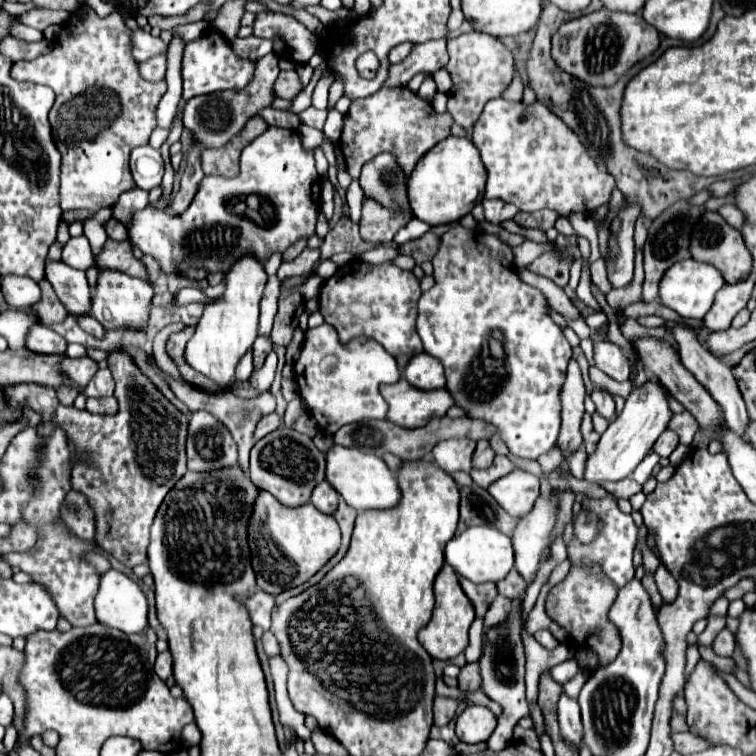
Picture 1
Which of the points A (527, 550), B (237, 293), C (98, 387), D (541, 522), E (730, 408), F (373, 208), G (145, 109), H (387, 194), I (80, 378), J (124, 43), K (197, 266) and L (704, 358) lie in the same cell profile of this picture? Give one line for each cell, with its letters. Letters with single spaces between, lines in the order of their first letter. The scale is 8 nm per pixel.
A D
B
C
E L
F
G J
H
I
K

